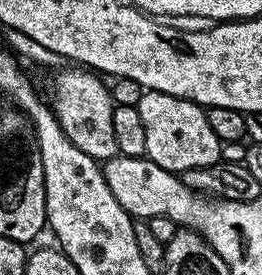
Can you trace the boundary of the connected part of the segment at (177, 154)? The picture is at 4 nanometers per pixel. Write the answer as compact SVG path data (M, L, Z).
M143 90L137 108L144 121L145 158L160 165L160 169L181 173L207 167L223 158L224 144L216 137L216 133L212 133L212 125L208 125L208 117L201 103L168 93Z

